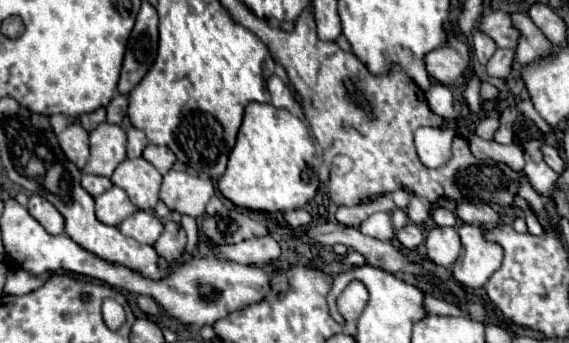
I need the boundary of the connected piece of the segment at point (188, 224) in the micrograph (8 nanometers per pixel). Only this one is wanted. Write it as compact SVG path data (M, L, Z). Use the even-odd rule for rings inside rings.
M183 215L181 225L185 229L187 235L187 245L185 250L187 252L192 252L199 242L199 231L196 219L188 215Z

